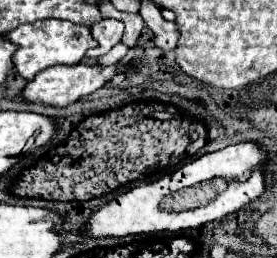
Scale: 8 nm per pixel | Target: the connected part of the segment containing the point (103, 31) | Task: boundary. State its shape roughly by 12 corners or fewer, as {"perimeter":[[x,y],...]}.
{"perimeter":[[101,19],[91,27],[99,47],[87,57],[101,57],[121,41],[123,23]]}

